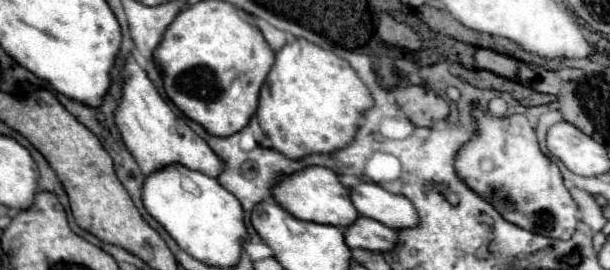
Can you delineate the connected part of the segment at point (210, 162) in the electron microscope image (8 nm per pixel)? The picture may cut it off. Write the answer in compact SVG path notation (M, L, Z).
M127 56L125 68L123 68L123 88L121 88L121 102L115 108L115 124L119 126L121 138L131 152L131 156L139 162L139 168L143 174L151 174L163 166L169 164L183 164L189 170L203 172L211 178L219 176L221 172L221 162L217 154L207 146L207 142L197 136L183 118L179 118L169 104L159 96L151 80L147 78L145 70L135 62L133 56Z

